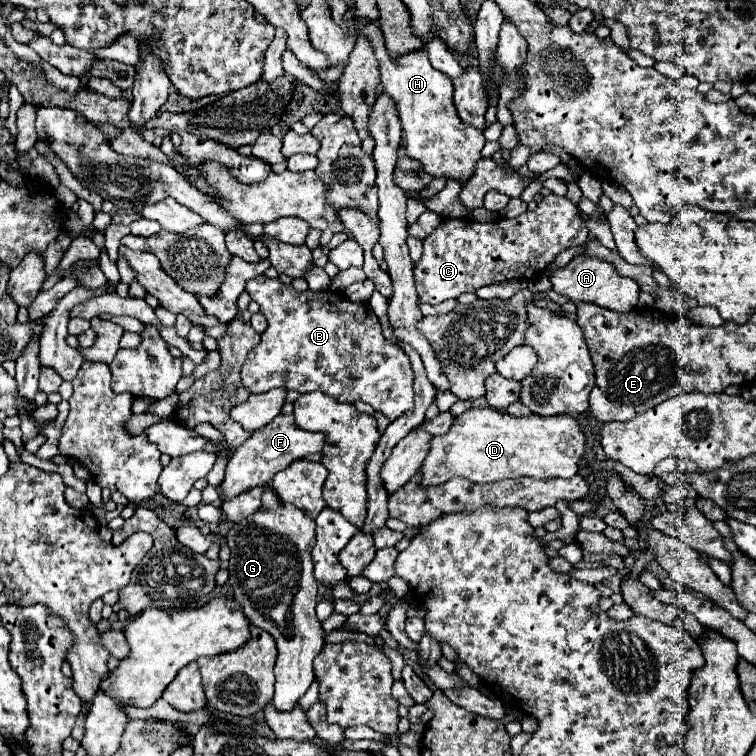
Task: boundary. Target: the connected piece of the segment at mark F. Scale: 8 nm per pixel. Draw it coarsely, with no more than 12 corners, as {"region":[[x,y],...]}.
{"region":[[291,414],[259,428],[227,462],[219,490],[233,498],[265,486],[325,434]]}

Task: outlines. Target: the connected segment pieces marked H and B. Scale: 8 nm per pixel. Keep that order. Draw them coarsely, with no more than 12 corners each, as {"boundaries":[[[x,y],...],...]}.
{"boundaries":[[[369,36],[407,154],[433,178],[473,176],[485,136],[463,124],[425,50]],[[247,292],[269,322],[241,380],[253,394],[319,390],[391,422],[413,370],[367,302]]]}

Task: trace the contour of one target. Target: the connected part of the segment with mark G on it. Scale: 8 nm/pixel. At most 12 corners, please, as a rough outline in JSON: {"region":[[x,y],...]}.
{"region":[[279,504],[231,526],[229,584],[277,642],[273,708],[309,690],[315,520]]}

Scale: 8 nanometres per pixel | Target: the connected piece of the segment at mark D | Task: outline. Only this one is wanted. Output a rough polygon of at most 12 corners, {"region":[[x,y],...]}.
{"region":[[457,416],[431,440],[421,484],[571,478],[573,416]]}

